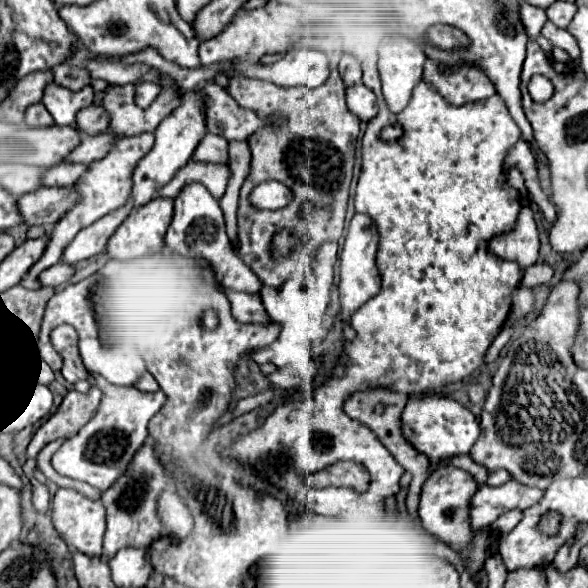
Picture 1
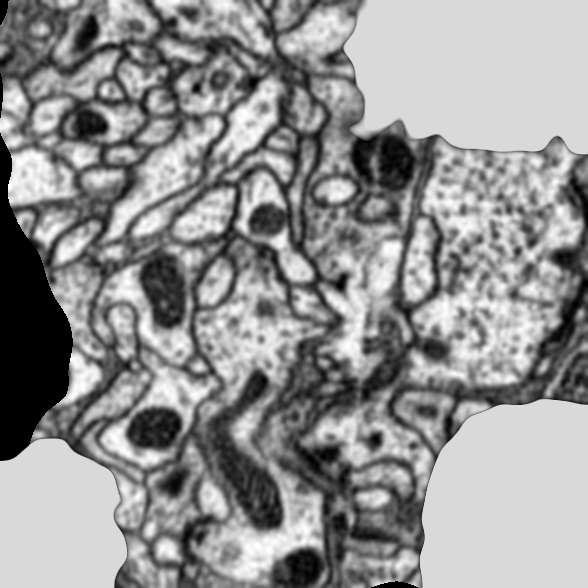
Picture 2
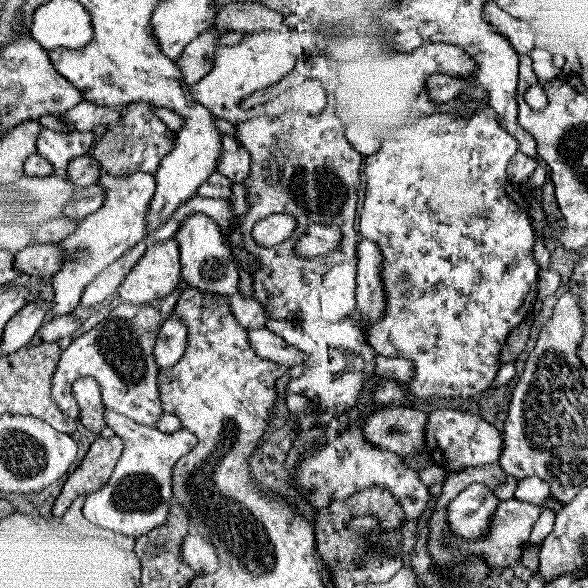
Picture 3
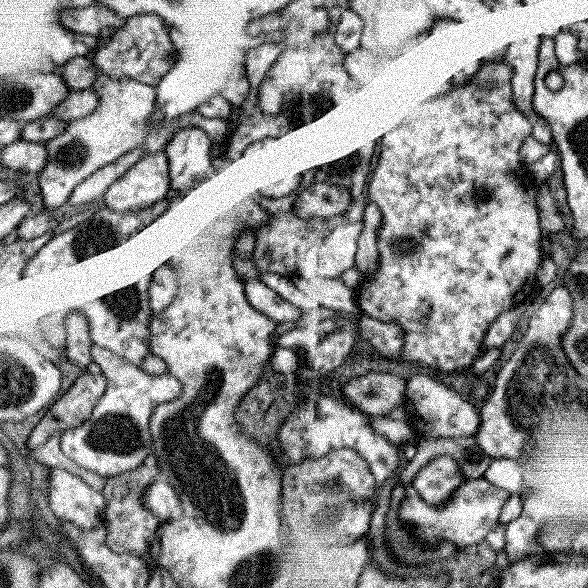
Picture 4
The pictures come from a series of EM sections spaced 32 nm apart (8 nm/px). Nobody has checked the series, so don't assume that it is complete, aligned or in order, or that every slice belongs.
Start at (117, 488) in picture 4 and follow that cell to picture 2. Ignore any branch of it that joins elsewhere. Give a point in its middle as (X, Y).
(172, 509)

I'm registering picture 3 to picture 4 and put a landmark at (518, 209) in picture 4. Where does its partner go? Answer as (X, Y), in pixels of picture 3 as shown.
(511, 224)

